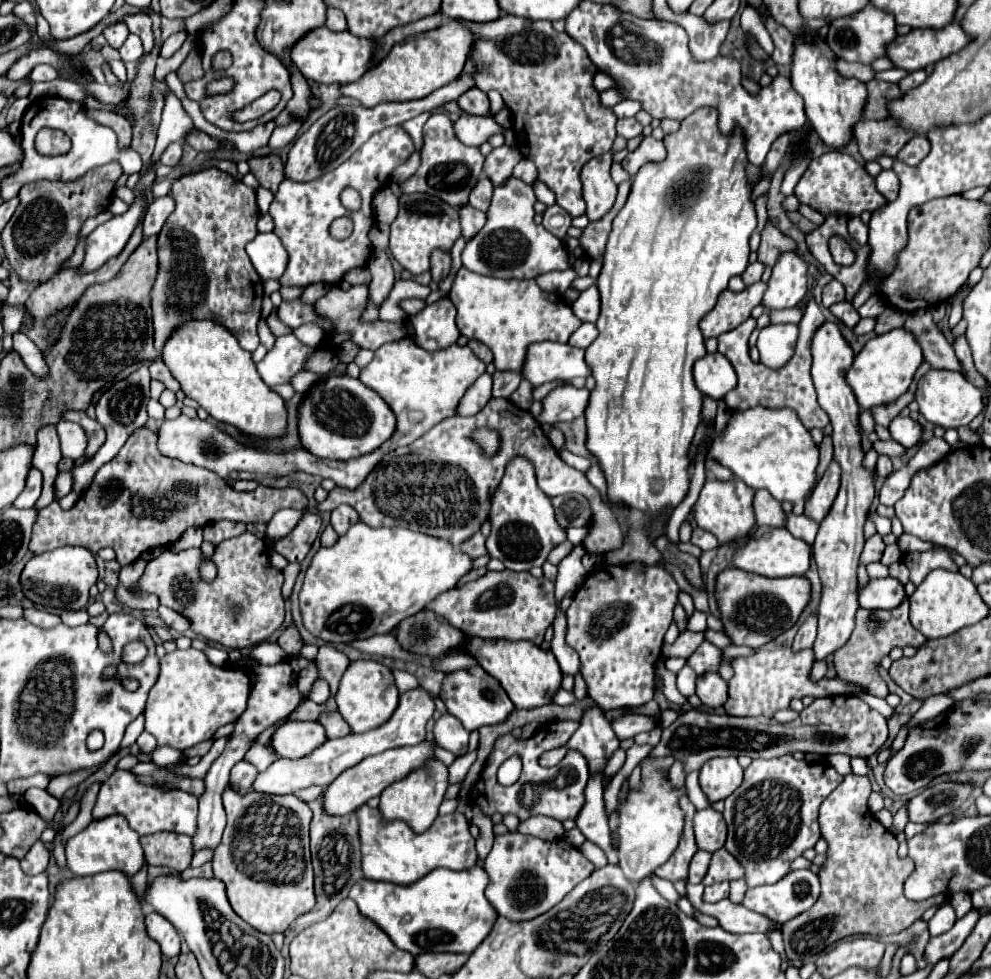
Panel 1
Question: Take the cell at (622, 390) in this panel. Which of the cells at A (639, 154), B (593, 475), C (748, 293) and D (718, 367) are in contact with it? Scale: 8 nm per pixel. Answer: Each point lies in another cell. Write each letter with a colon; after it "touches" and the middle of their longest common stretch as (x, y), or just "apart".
A: touches (654, 161)
B: touches (605, 481)
C: touches (707, 312)
D: touches (693, 376)

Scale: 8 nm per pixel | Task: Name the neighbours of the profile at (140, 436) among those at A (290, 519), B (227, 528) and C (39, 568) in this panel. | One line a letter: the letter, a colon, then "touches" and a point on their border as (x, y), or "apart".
A: touches (284, 508)
B: touches (226, 520)
C: touches (68, 544)

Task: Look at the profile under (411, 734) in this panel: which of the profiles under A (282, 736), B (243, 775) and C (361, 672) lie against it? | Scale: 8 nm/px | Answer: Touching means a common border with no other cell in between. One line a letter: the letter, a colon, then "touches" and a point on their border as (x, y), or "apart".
A: touches (306, 755)
B: touches (253, 780)
C: touches (381, 724)

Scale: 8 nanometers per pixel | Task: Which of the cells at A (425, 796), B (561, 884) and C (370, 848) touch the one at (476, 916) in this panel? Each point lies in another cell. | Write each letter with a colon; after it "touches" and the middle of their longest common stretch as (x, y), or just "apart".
A: apart
B: touches (484, 892)
C: touches (421, 878)

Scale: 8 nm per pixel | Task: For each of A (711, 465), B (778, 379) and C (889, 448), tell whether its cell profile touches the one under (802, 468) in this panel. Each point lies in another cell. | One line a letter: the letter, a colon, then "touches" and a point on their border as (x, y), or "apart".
A: touches (723, 466)
B: touches (776, 408)
C: apart

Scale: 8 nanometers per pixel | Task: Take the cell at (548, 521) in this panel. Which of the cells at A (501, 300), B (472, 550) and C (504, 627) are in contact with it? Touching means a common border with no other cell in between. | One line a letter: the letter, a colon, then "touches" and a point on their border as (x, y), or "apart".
A: apart
B: touches (486, 546)
C: touches (517, 570)

